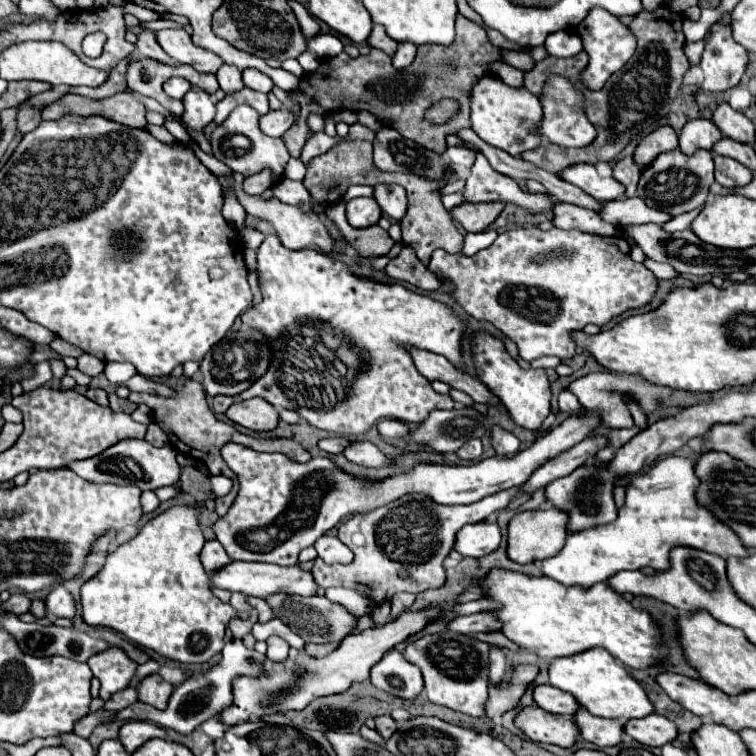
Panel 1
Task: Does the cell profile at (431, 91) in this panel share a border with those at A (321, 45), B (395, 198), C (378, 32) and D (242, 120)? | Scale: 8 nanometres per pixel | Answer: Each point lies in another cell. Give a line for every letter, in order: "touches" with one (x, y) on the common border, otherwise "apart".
A: touches (333, 56)
B: apart
C: touches (382, 51)
D: touches (285, 147)

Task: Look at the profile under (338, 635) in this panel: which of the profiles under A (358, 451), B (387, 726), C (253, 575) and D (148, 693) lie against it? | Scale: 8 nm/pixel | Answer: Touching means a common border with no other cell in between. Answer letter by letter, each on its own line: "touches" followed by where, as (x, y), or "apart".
A: apart
B: apart
C: touches (290, 594)
D: apart

